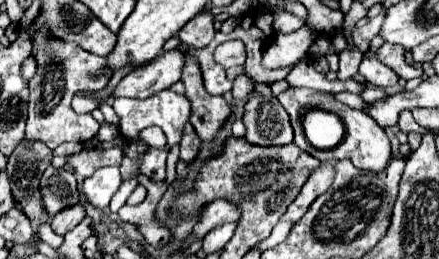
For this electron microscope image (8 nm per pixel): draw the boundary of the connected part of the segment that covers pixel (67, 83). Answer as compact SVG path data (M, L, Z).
M34 32L34 52L32 58L38 64L38 70L34 74L34 78L28 82L28 90L30 90L30 100L28 100L28 120L26 120L26 138L28 140L42 140L50 150L54 150L58 144L62 142L88 142L96 136L100 124L92 118L92 114L86 116L78 116L72 108L72 96L78 90L100 90L108 84L110 80L110 72L108 76L96 76L96 80L92 78L92 74L96 74L100 68L104 68L106 60L102 56L90 54L82 48L78 48L78 44L70 44L68 40L54 40L54 36L46 36L46 32Z

